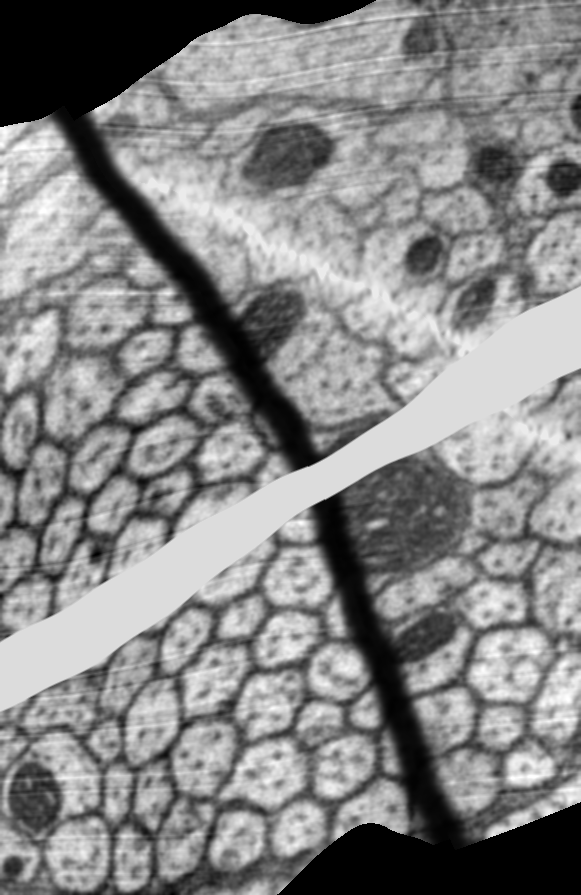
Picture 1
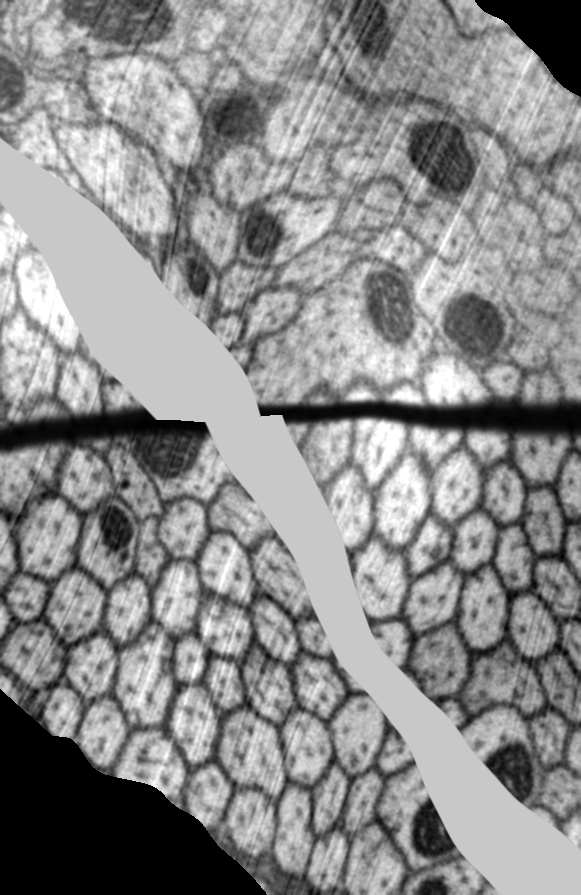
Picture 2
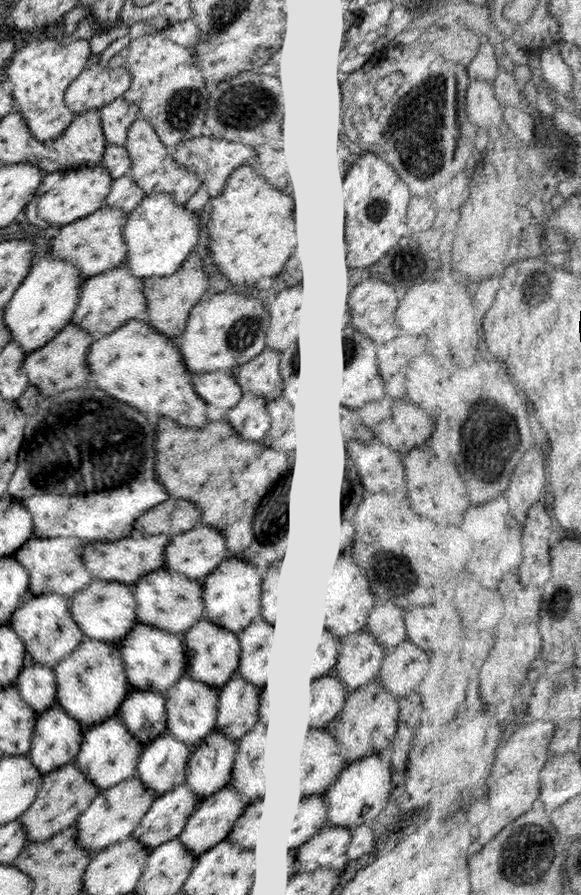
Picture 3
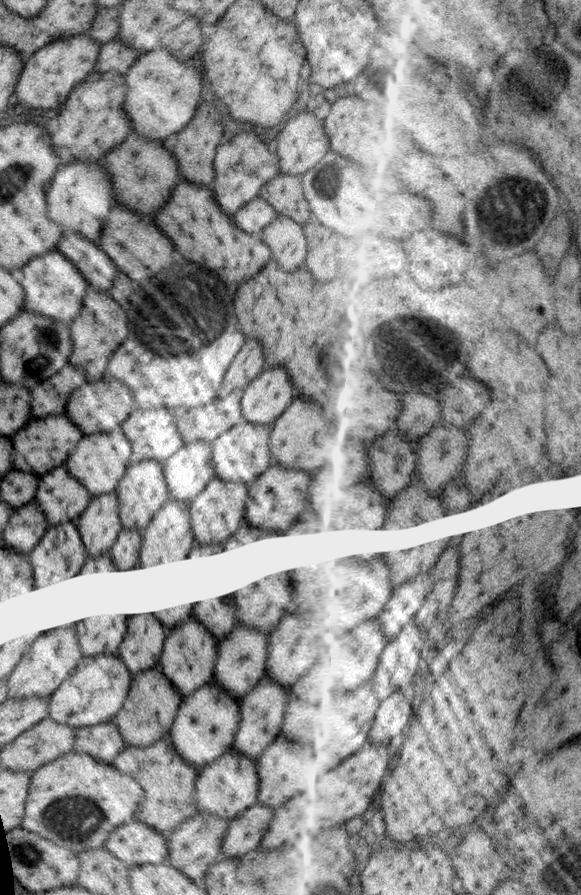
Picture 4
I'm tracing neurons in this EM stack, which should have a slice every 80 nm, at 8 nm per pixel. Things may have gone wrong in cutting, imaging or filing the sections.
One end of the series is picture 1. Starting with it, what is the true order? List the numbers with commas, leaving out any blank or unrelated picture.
1, 3, 2, 4

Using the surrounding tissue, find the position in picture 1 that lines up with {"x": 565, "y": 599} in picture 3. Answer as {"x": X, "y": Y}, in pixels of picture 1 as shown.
{"x": 114, "y": 128}

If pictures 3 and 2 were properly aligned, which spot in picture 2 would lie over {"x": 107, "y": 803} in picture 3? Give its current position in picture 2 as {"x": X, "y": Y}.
{"x": 470, "y": 601}

